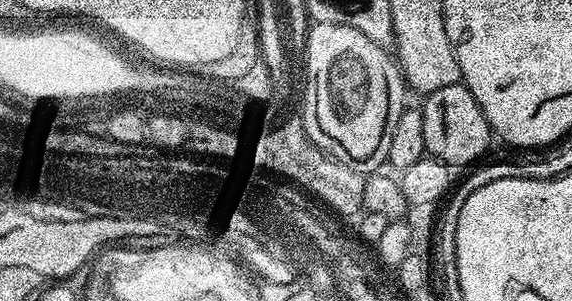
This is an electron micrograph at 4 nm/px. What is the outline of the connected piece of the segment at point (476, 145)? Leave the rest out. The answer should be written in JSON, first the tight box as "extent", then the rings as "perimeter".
{"extent":[420,84,492,168],"perimeter":[[[459,84],[440,88],[436,92],[425,95],[423,102],[426,103],[421,103],[420,109],[424,116],[424,144],[427,155],[440,159],[441,162],[446,163],[451,168],[466,166],[469,162],[472,162],[471,164],[477,163],[479,161],[477,158],[490,146],[492,131],[480,104],[476,104],[476,96],[472,96],[472,92],[468,92],[466,86]]]}

